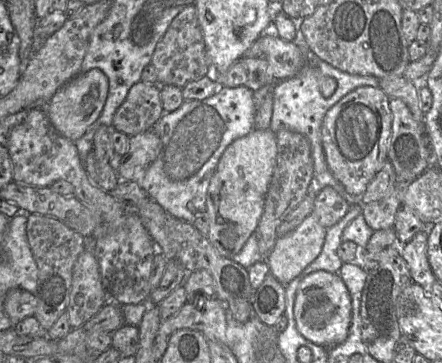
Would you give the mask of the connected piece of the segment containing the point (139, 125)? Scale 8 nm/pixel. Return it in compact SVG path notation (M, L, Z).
M134 84L113 118L113 129L129 137L151 130L164 114L160 85Z

